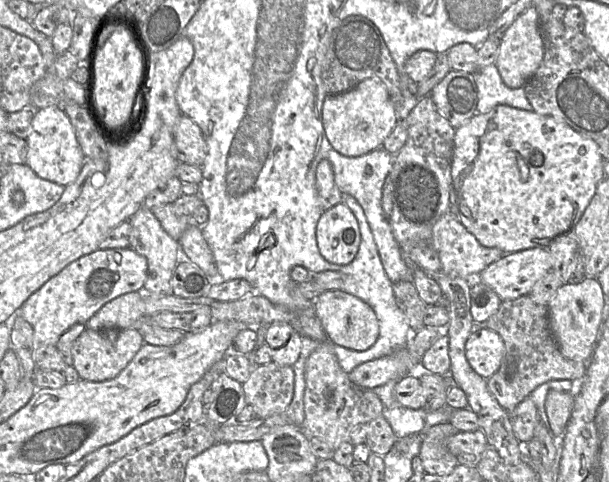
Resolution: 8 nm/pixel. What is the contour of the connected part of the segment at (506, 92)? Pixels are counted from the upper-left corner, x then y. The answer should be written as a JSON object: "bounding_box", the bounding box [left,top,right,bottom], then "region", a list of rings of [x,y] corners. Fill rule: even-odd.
{"bounding_box":[475,64,533,113],"region":[[[495,64],[477,71],[475,81],[478,90],[477,113],[487,113],[498,105],[533,111],[524,88],[512,89],[506,86]]]}

